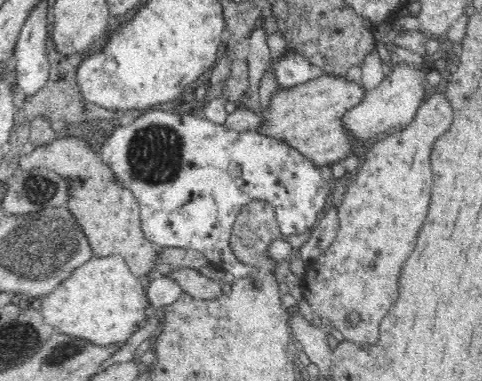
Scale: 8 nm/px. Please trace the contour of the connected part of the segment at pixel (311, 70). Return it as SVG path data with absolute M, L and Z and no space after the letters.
M283 51L277 62L271 62L270 68L275 72L277 84L280 88L293 88L319 78L323 72L307 57L295 51Z

